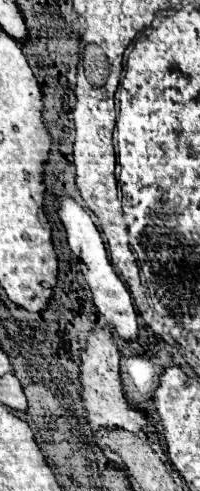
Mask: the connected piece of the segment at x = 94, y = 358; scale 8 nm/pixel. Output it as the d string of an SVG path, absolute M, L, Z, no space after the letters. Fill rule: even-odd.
M99 324L95 330L89 332L85 348L81 352L81 372L79 372L79 382L81 382L81 400L87 412L87 418L95 424L101 426L117 426L125 428L129 432L141 434L141 438L147 440L147 434L153 432L153 426L145 420L145 416L137 410L133 410L125 396L123 396L123 386L119 378L119 350L113 340L111 330L105 324ZM145 426L145 432L141 430Z

